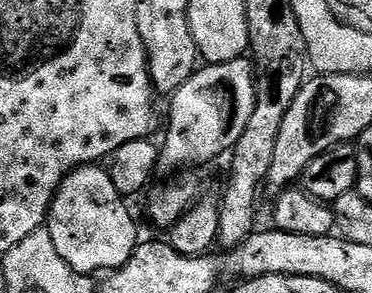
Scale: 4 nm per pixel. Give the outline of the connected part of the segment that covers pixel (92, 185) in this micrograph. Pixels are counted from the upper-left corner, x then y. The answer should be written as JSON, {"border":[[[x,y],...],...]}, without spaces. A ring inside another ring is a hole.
{"border":[[[98,165],[77,167],[70,172],[50,203],[48,230],[56,253],[64,257],[75,276],[93,271],[109,273],[123,267],[139,245],[138,227],[126,208],[127,200],[112,185],[109,170]]]}

